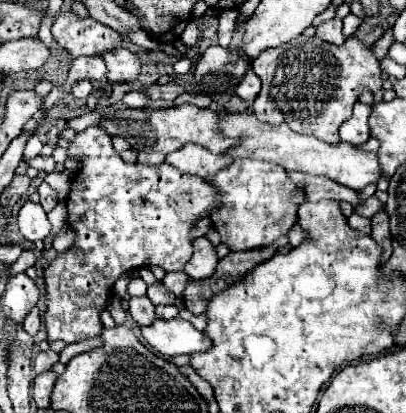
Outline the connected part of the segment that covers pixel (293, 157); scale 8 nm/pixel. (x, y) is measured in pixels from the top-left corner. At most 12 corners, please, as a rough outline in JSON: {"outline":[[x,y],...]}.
{"outline":[[223,114],[233,158],[327,176],[361,190],[377,184],[377,154],[329,144],[253,114]]}

